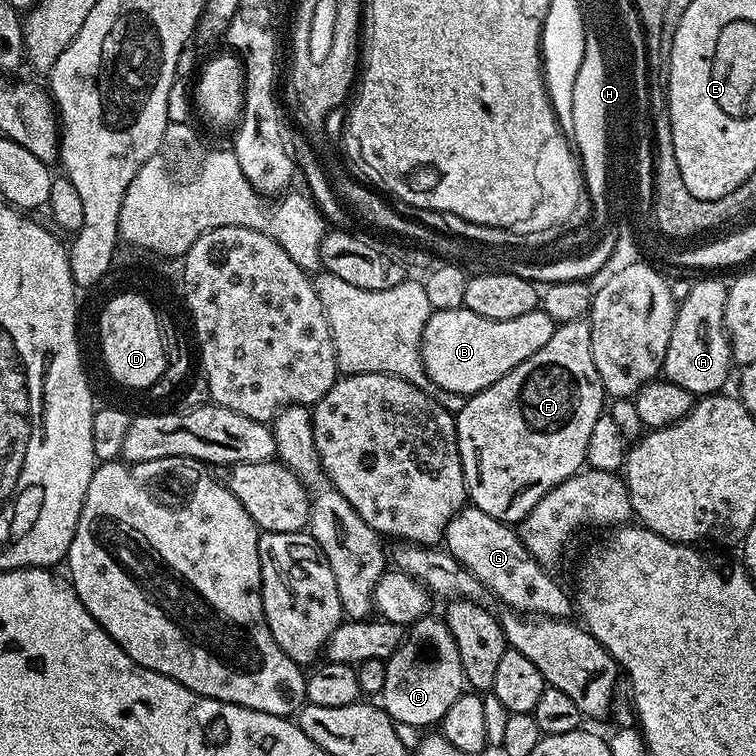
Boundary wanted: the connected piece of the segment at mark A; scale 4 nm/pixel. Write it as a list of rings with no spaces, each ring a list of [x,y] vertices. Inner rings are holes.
[[[700,280],[692,284],[690,294],[679,301],[674,318],[674,330],[670,330],[670,346],[666,346],[666,358],[662,369],[663,379],[690,390],[693,396],[711,396],[719,393],[728,380],[728,371],[734,368],[732,358],[732,341],[724,325],[724,311],[728,297],[728,284],[720,280]]]

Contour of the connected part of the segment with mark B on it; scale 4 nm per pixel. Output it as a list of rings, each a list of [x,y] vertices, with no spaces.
[[[466,307],[454,310],[435,310],[426,322],[422,334],[420,343],[422,362],[428,372],[429,381],[433,385],[437,384],[440,392],[453,392],[467,398],[476,392],[481,392],[483,388],[490,387],[494,382],[498,382],[498,378],[510,374],[510,370],[526,362],[530,354],[538,354],[538,350],[542,350],[542,346],[550,342],[556,327],[550,314],[546,314],[543,310],[518,314],[518,318],[506,318],[505,320],[482,318],[482,314],[474,314],[474,310]]]

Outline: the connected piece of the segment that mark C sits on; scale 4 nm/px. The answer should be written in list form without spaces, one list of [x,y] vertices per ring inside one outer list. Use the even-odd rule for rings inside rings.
[[[429,614],[421,618],[419,622],[411,625],[407,629],[404,641],[398,646],[398,650],[394,650],[394,654],[389,656],[386,661],[386,686],[382,693],[382,707],[389,713],[397,725],[403,726],[405,724],[408,728],[424,728],[420,730],[428,730],[431,726],[439,725],[440,719],[446,714],[446,710],[450,710],[450,705],[454,702],[454,698],[458,698],[466,691],[466,681],[464,678],[464,671],[462,670],[462,657],[458,654],[458,642],[454,642],[454,634],[450,634],[448,625],[444,623],[443,619],[434,618],[435,615]]]

